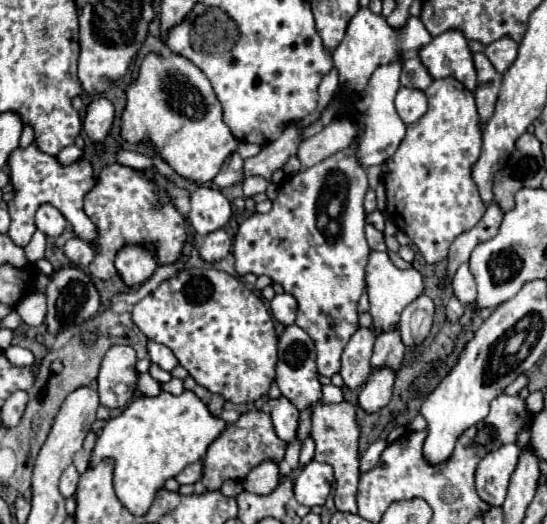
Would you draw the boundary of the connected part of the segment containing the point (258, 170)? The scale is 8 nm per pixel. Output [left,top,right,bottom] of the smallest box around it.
[243,122,305,182]

